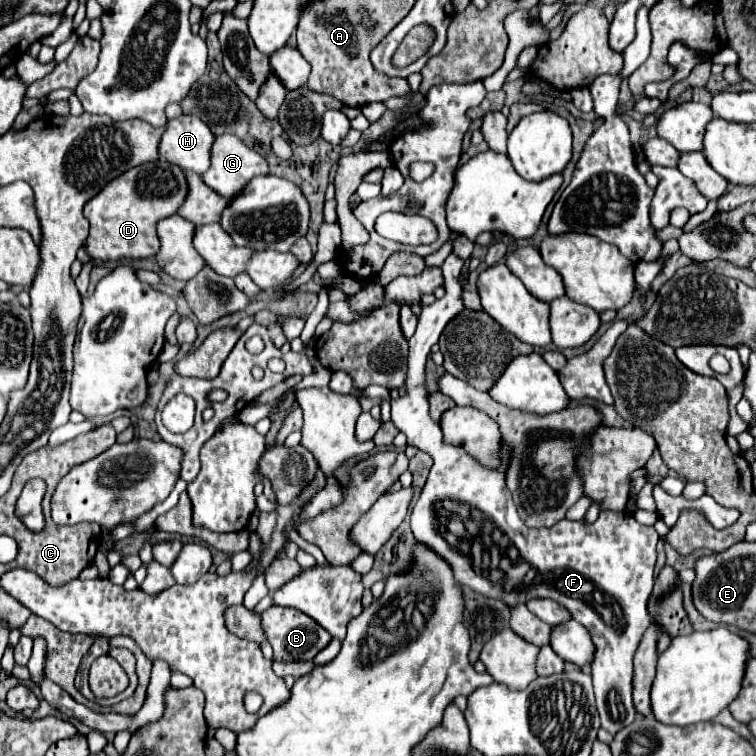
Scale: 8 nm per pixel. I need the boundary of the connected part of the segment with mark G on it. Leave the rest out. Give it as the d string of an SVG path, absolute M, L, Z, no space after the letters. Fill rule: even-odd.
M221 134L211 146L211 166L203 174L205 184L223 198L241 192L249 178L269 174L267 160L245 146L237 136Z

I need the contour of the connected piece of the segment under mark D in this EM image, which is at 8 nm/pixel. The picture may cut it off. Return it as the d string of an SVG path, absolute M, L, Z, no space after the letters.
M149 162L135 166L109 182L97 196L93 196L83 214L89 220L89 236L83 244L93 260L121 260L121 258L149 258L157 254L157 222L175 214L187 194L185 174L179 166L169 162Z

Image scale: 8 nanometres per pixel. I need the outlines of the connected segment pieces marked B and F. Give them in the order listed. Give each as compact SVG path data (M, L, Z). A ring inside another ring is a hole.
M269 606L261 614L261 628L267 636L267 642L273 646L273 660L275 662L289 662L289 660L313 660L317 652L321 652L329 642L331 634L323 628L317 626L309 616L301 614L299 610L293 608L281 608L281 606Z
M454 253L449 254L441 266L447 290L445 296L429 306L419 302L419 326L415 336L409 340L405 394L393 400L388 389L370 385L360 391L358 399L375 398L376 393L382 393L381 397L391 402L391 420L407 436L407 444L413 444L433 458L429 478L411 512L411 530L415 540L439 554L451 566L455 580L463 586L469 586L487 598L503 600L509 606L515 606L517 602L525 604L529 600L527 596L551 598L565 606L571 612L571 618L589 630L595 644L591 676L601 726L611 734L617 734L637 716L631 700L633 654L651 624L647 600L655 584L653 566L657 558L655 546L659 542L659 534L647 526L585 526L583 520L561 520L557 526L545 530L527 528L521 522L513 498L505 486L505 474L483 466L461 446L453 446L443 440L441 426L429 416L425 364L431 354L431 346L437 344L447 322L459 314L461 308L465 308L461 302L461 284L458 280L463 265L463 260ZM439 500L469 502L469 508L483 512L491 524L485 526L485 534L475 534L473 540L467 538L453 546L443 538L443 526L429 518L429 514L433 514L433 502ZM511 546L519 554L517 562L507 560L507 548Z

